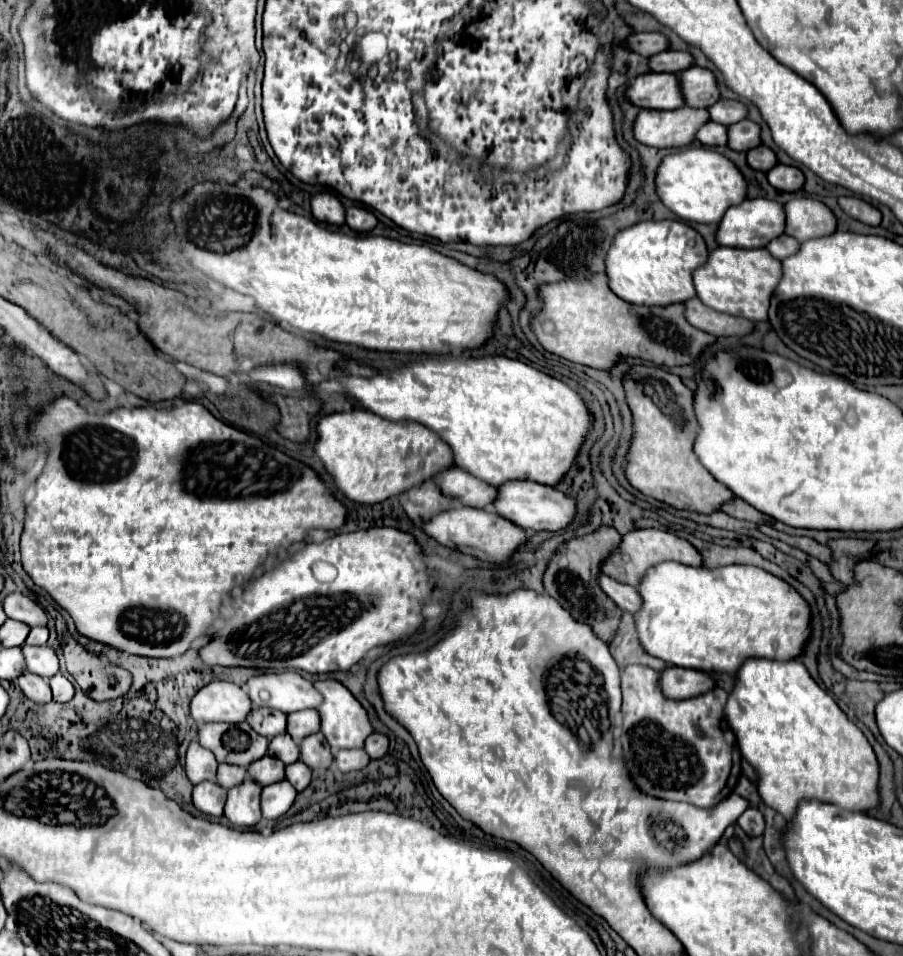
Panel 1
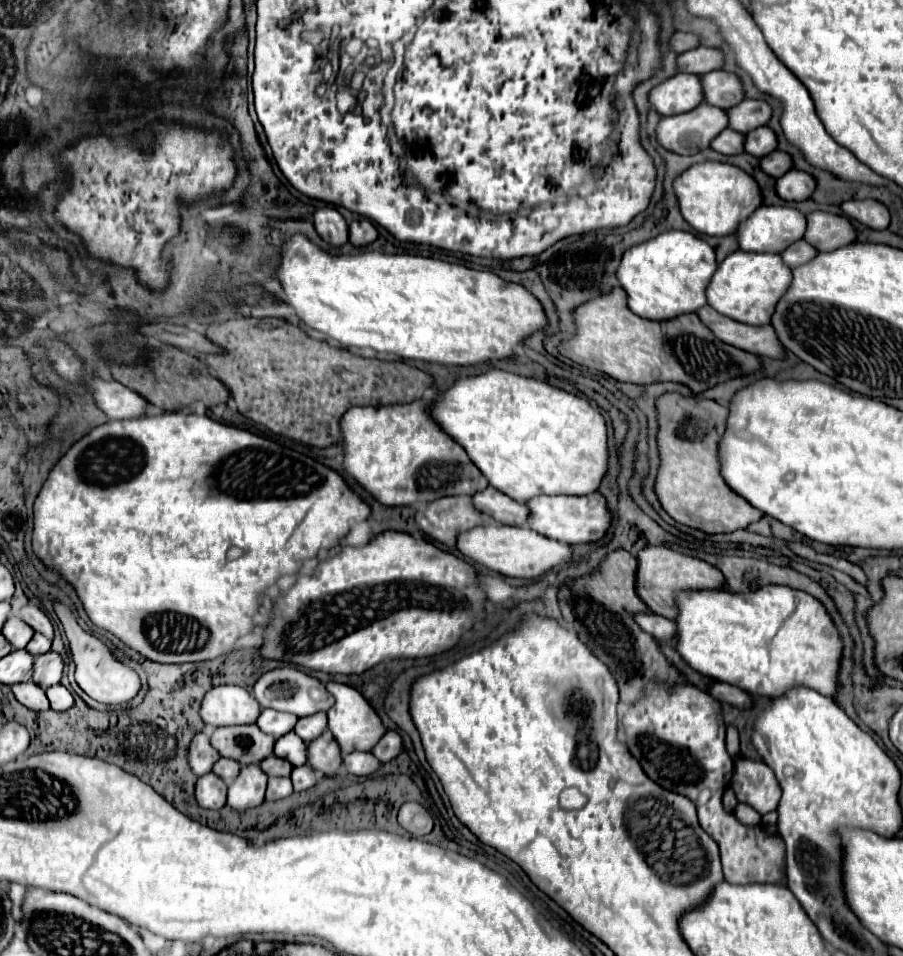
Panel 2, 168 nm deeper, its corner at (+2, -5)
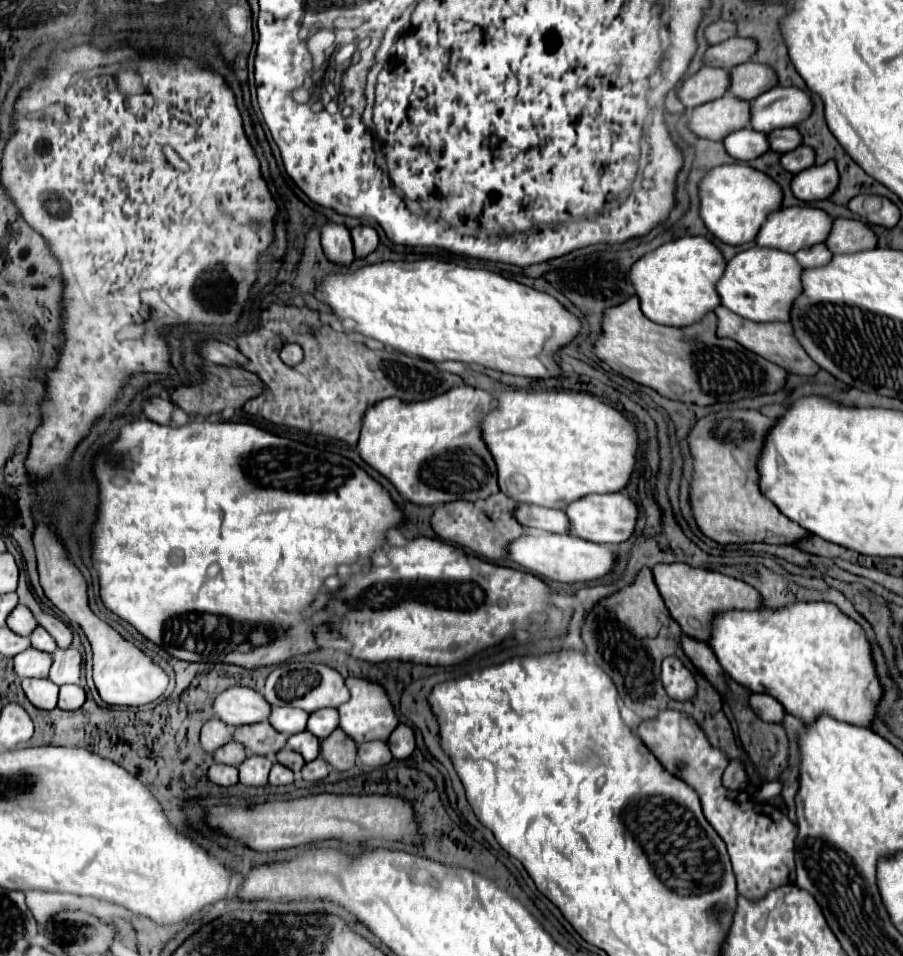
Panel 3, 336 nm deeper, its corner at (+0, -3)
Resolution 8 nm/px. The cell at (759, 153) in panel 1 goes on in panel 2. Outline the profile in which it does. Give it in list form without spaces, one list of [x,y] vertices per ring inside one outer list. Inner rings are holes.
[[[776,150],[776,152],[762,158],[762,170],[766,174],[774,176],[774,178],[784,176],[788,170],[792,170],[792,166],[794,166],[792,158],[786,152],[780,152],[780,150]]]

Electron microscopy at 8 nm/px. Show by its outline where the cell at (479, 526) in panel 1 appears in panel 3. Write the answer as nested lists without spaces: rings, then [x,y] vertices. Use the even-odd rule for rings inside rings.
[[[532,532],[518,536],[504,548],[504,552],[508,560],[522,566],[526,572],[554,582],[596,580],[608,574],[614,564],[614,554],[610,548],[580,538],[572,538],[570,534],[554,534],[554,532]]]

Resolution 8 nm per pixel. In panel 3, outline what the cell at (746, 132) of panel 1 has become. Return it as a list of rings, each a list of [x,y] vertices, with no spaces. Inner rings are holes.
[[[778,128],[778,130],[772,130],[768,134],[768,144],[770,144],[770,150],[774,150],[778,154],[790,152],[796,146],[800,146],[800,132],[796,128]]]

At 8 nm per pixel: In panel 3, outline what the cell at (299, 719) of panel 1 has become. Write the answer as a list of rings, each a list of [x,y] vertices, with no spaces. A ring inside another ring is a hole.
[[[320,708],[310,714],[306,730],[314,734],[318,740],[324,740],[332,730],[338,728],[338,710],[336,708]]]

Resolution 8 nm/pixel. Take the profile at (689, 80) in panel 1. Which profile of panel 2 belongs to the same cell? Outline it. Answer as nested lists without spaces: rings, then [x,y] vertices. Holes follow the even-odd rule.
[[[726,70],[708,72],[702,76],[702,86],[704,86],[706,102],[724,110],[734,108],[734,104],[740,104],[744,100],[742,80],[734,72],[726,72]]]

